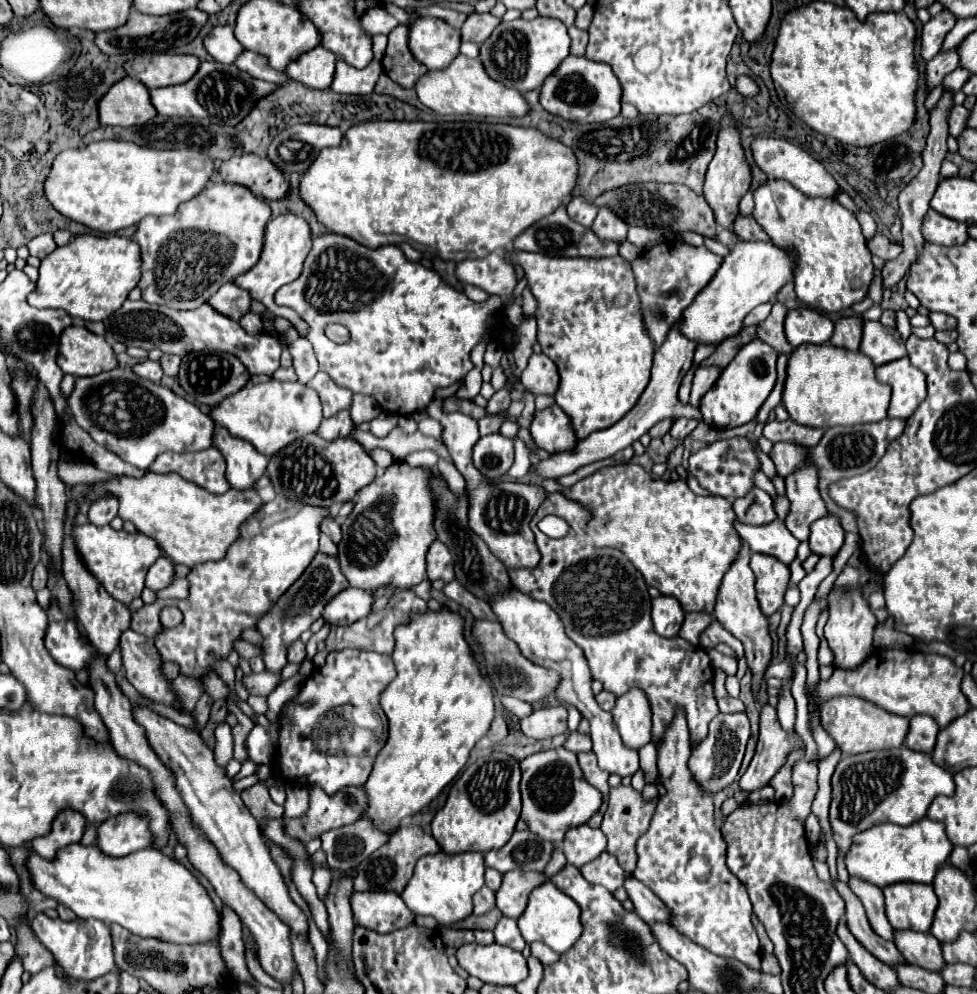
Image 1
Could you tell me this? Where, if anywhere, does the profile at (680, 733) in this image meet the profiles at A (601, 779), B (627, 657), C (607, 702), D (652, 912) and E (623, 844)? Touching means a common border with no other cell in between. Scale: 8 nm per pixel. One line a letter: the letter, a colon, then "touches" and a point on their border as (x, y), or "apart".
A: apart
B: touches (671, 721)
C: apart
D: touches (653, 894)
E: touches (642, 834)

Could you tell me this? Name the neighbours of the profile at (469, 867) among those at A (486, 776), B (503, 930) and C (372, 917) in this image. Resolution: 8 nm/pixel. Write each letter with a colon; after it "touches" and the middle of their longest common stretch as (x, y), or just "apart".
A: touches (461, 852)
B: apart
C: touches (406, 905)

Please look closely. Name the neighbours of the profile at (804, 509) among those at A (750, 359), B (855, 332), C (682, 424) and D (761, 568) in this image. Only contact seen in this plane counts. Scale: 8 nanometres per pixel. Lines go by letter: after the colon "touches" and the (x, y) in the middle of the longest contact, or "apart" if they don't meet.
A: apart
B: apart
C: apart
D: apart

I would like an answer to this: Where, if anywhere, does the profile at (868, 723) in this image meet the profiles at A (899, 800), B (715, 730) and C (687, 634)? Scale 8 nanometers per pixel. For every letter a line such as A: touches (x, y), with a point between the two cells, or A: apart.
A: touches (873, 750)
B: apart
C: apart

